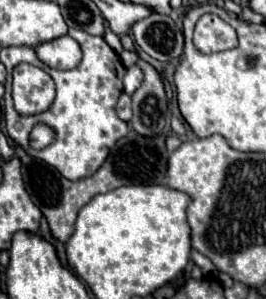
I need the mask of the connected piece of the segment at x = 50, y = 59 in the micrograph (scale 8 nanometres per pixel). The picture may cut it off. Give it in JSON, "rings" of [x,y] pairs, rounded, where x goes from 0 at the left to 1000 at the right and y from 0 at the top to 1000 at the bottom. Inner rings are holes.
{"rings":[[[237,117],[222,130],[139,151],[132,177],[169,217],[184,217],[199,231],[274,231],[297,217],[297,204],[312,191],[297,144],[259,117]]]}

